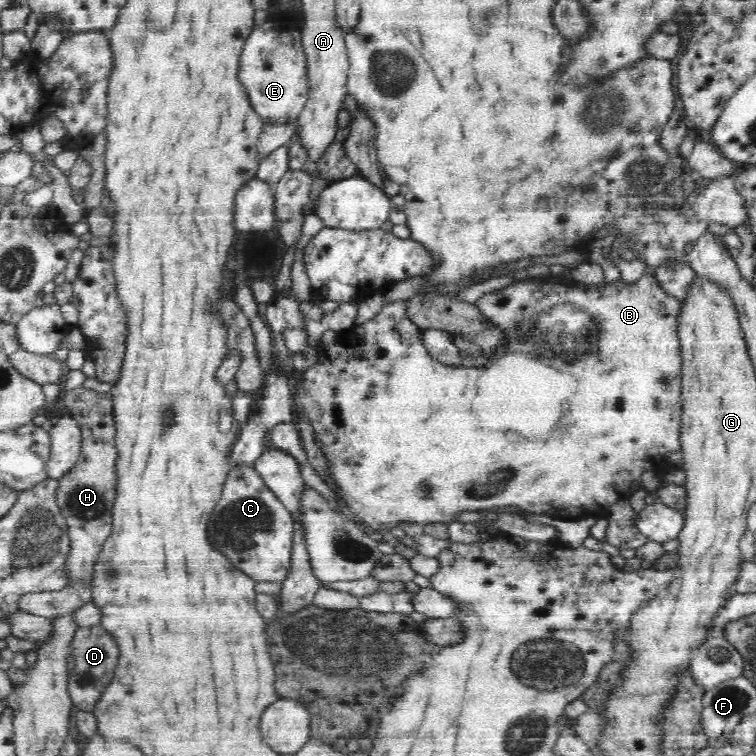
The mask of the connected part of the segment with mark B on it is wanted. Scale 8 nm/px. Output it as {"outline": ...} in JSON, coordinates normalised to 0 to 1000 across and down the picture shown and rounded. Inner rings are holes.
{"outline":[[[849,362],[844,370],[832,374],[819,368],[815,373],[772,376],[765,378],[754,370],[731,370],[730,364],[717,365],[713,372],[681,372],[676,377],[643,388],[627,399],[640,422],[651,433],[659,434],[664,448],[644,481],[627,481],[627,485],[585,481],[569,471],[563,459],[556,458],[554,439],[533,418],[533,403],[511,403],[497,421],[470,435],[474,440],[470,455],[443,455],[429,459],[421,474],[422,479],[402,492],[399,511],[389,521],[392,549],[403,549],[411,557],[417,575],[425,578],[425,587],[431,590],[431,604],[438,616],[442,636],[447,640],[448,656],[459,664],[451,672],[470,690],[476,687],[491,698],[526,702],[528,690],[587,692],[595,694],[598,687],[611,676],[647,676],[667,669],[684,669],[698,680],[731,688],[775,688],[775,683],[790,688],[807,677],[807,671],[820,663],[831,663],[839,638],[849,632],[852,624],[865,624],[878,640],[877,630],[899,622],[886,610],[886,601],[903,601],[901,586],[902,563],[902,499],[899,454],[896,443],[897,410],[899,397],[881,386],[873,372],[862,362]],[[656,624],[667,627],[656,635]]]}

